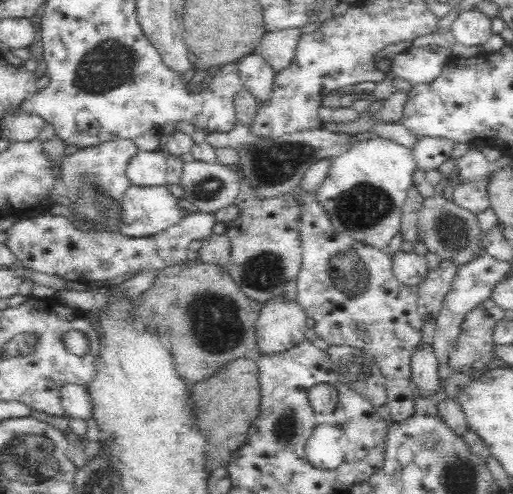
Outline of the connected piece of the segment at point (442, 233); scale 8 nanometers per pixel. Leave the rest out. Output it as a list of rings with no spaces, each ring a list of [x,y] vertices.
[[[449,192],[436,194],[423,200],[418,211],[418,234],[419,239],[428,252],[436,254],[440,260],[449,260],[456,267],[471,263],[472,260],[484,255],[482,248],[482,227],[478,223],[476,213],[470,212],[458,206],[450,197]]]

